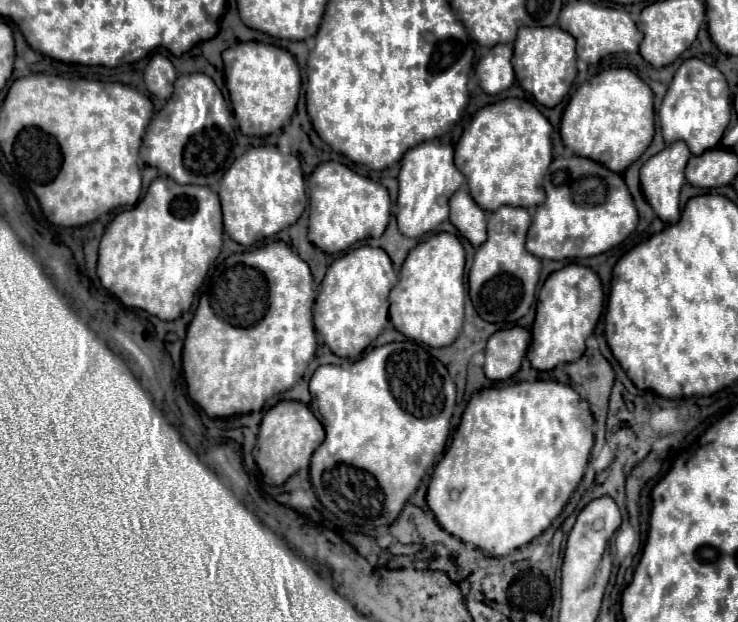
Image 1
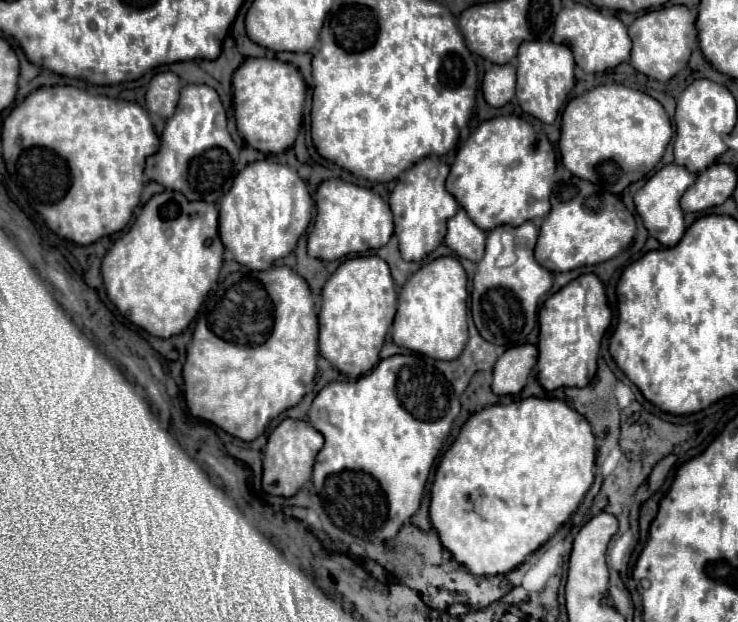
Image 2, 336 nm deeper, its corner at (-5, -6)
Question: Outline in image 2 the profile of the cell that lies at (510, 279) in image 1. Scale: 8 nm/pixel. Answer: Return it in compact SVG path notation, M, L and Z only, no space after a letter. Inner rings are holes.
M525 222L521 226L499 226L489 232L485 256L477 264L477 272L473 278L471 290L471 316L479 330L479 334L493 344L499 346L519 346L525 344L525 338L537 324L537 306L543 294L551 290L553 274L545 270L533 258L533 246L539 230L533 222ZM511 251L515 253L504 253ZM514 254L511 256L499 256ZM493 308L495 308L495 324L493 326Z

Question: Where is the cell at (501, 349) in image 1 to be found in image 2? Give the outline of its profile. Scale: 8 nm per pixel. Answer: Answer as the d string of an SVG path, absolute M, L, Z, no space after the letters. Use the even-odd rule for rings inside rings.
M533 344L513 346L505 350L493 368L491 390L499 396L519 394L525 388L527 376L535 366L535 362L537 362L537 348Z

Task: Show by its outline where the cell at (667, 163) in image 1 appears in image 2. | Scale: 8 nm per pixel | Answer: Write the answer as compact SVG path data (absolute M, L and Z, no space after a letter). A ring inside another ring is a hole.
M667 164L659 172L655 172L643 188L635 194L635 206L639 216L643 218L645 228L653 238L657 238L663 246L675 246L681 236L685 234L685 222L683 222L683 208L679 204L683 192L695 182L695 174L691 174L685 166L679 164Z

